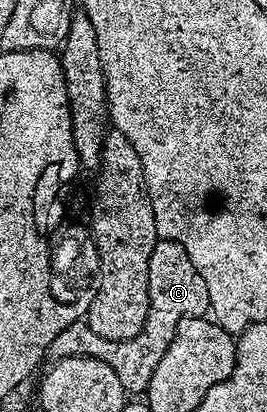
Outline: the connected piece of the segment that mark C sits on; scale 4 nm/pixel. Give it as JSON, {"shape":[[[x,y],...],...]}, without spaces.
{"shape":[[[157,238],[154,253],[150,257],[148,296],[148,316],[136,337],[126,341],[110,341],[106,337],[98,337],[87,321],[77,321],[66,325],[66,329],[62,329],[62,333],[50,341],[47,358],[55,361],[85,355],[101,359],[110,365],[110,369],[114,369],[114,373],[118,373],[118,381],[122,381],[122,389],[129,396],[143,396],[150,385],[155,366],[162,361],[166,349],[170,349],[170,341],[174,341],[174,329],[178,329],[178,321],[204,317],[210,311],[206,281],[202,281],[198,269],[194,269],[190,257],[186,257],[186,249],[176,239]]]}

